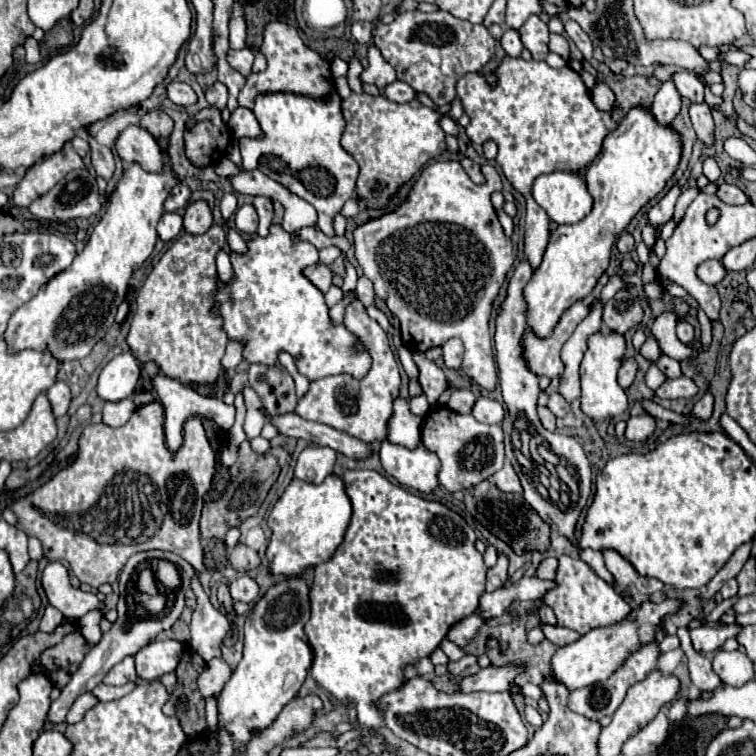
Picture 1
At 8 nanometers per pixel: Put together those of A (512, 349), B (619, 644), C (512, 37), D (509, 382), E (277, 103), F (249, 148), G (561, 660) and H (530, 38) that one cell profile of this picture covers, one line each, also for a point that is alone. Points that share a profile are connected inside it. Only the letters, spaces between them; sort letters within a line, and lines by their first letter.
A D
B G
C
E F
H

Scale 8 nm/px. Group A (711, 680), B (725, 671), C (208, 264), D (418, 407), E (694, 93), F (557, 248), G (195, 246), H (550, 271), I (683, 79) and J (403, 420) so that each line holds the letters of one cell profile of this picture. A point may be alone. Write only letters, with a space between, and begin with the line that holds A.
A
B
C G
D
E I
F H
J

